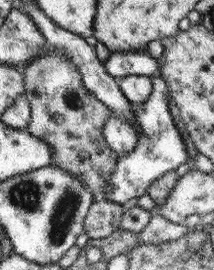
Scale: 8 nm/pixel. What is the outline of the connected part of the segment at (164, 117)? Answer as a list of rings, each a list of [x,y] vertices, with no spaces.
[[[157,75],[151,77],[151,93],[143,103],[131,104],[131,115],[139,127],[135,127],[137,133],[136,144],[125,155],[118,156],[112,172],[108,174],[106,186],[102,190],[100,199],[115,204],[122,204],[128,199],[138,198],[146,194],[148,186],[168,171],[176,170],[180,164],[186,162],[188,157],[185,145],[182,143],[172,116],[169,113],[169,98],[164,79]]]

